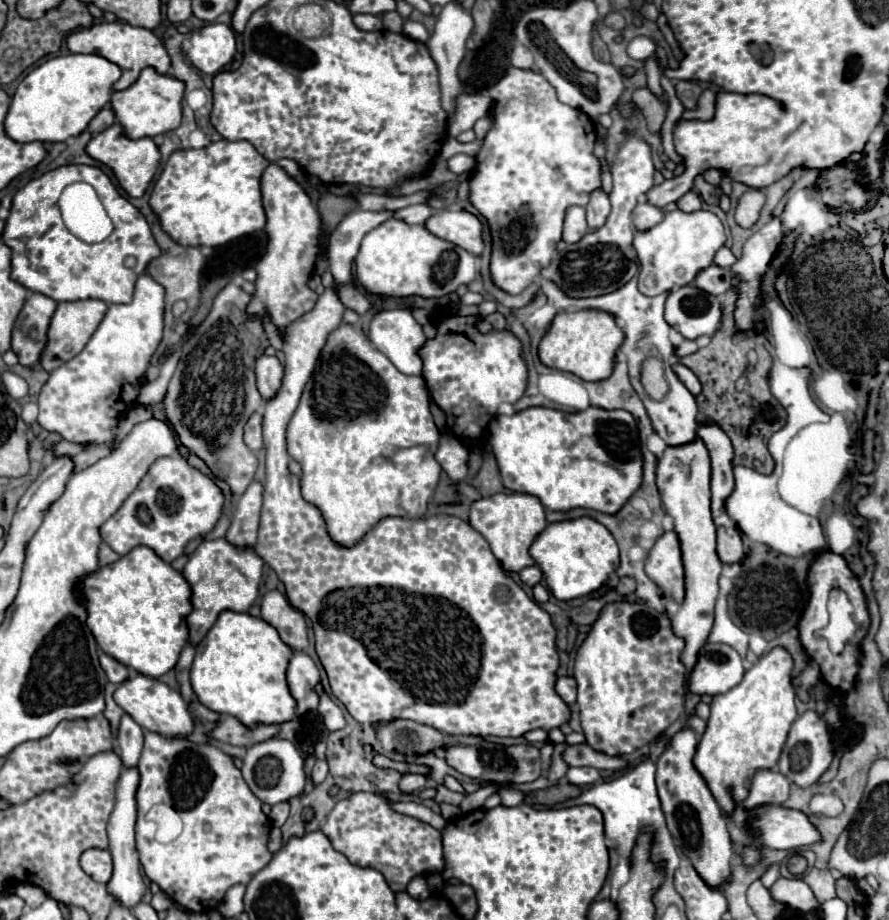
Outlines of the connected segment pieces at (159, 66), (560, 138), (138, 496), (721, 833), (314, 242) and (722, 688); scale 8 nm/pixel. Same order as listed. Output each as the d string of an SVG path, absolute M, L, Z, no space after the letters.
M103 22L103 24L91 26L91 28L73 32L67 36L67 48L75 54L99 54L99 56L115 62L123 70L121 80L115 84L115 90L129 88L139 78L139 72L147 66L153 66L159 74L167 74L167 70L171 66L171 58L169 58L165 46L163 46L163 40L159 36L155 36L147 28L131 26L125 22L123 24L121 22Z
M509 68L507 76L489 88L489 94L495 100L495 124L487 132L483 148L477 154L477 168L471 178L469 202L487 218L491 228L493 282L509 294L521 294L531 282L539 278L541 268L551 262L555 246L561 240L565 210L575 204L587 206L589 194L601 186L601 166L593 156L597 132L585 112L559 102L555 88L539 72Z
M183 456L157 458L123 506L99 528L99 534L103 542L121 556L135 546L149 546L159 558L173 562L183 554L189 540L213 530L221 516L223 502L223 490L213 478L189 466Z
M685 724L667 744L663 754L657 760L657 790L663 804L663 812L667 818L667 828L675 836L675 844L679 850L685 850L693 868L715 888L715 884L723 886L731 874L731 858L733 844L727 832L727 822L723 820L721 806L713 798L707 782L693 766L693 756L697 750L697 734Z
M269 164L261 176L261 194L263 194L263 208L267 214L267 252L263 260L259 260L257 280L255 280L255 296L249 304L249 314L263 316L269 312L273 322L283 330L291 320L303 316L315 306L317 294L307 286L311 272L315 268L315 258L319 252L319 234L321 234L321 220L311 204L305 190L277 164Z
M705 644L699 662L691 672L689 690L693 694L729 692L743 680L745 668L741 656L727 644Z

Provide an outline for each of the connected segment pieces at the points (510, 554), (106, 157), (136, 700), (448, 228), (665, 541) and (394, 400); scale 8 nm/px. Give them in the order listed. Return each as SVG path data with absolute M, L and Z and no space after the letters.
M513 492L513 494L493 494L489 498L481 498L471 506L469 522L477 532L483 534L483 538L491 546L491 552L505 570L519 572L525 566L535 564L535 560L529 554L529 546L547 526L545 508L537 496Z
M113 124L107 130L99 132L97 136L91 138L91 142L87 144L87 154L91 158L95 158L97 162L109 166L113 170L113 174L117 176L121 188L129 194L129 196L143 196L145 190L149 188L157 168L159 168L159 148L153 142L153 138L139 138L139 140L131 140L125 136L121 124Z
M133 674L117 686L113 698L127 714L133 716L137 724L141 724L151 732L157 732L161 736L187 736L193 730L193 718L187 710L185 700L177 690L173 690L161 680L155 680L143 674Z
M439 210L431 220L425 222L427 230L443 240L449 240L453 244L459 244L471 254L481 254L483 244L483 224L481 220L471 212L453 212L453 210Z
M673 530L665 532L655 542L645 562L645 572L655 584L659 584L663 594L671 594L677 602L683 602L685 584L683 584L681 544Z
M351 324L337 326L327 338L313 376L287 426L287 450L303 468L303 498L323 512L331 536L339 544L355 544L383 516L421 518L427 512L427 502L441 474L435 460L437 444L439 430L429 412L423 378L401 374L387 356L373 348L367 334L359 328Z

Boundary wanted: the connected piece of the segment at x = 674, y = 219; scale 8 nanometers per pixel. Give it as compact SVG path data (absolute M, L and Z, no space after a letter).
M671 210L665 212L661 224L647 232L635 232L635 250L641 262L639 290L647 296L669 292L677 286L691 284L695 274L713 264L715 252L725 244L725 230L721 220L709 210Z

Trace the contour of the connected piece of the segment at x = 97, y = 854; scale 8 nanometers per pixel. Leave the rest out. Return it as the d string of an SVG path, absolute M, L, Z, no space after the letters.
M91 848L91 850L83 852L83 856L81 856L81 868L83 868L93 880L107 884L107 882L111 880L111 874L113 874L113 862L111 862L109 850Z

